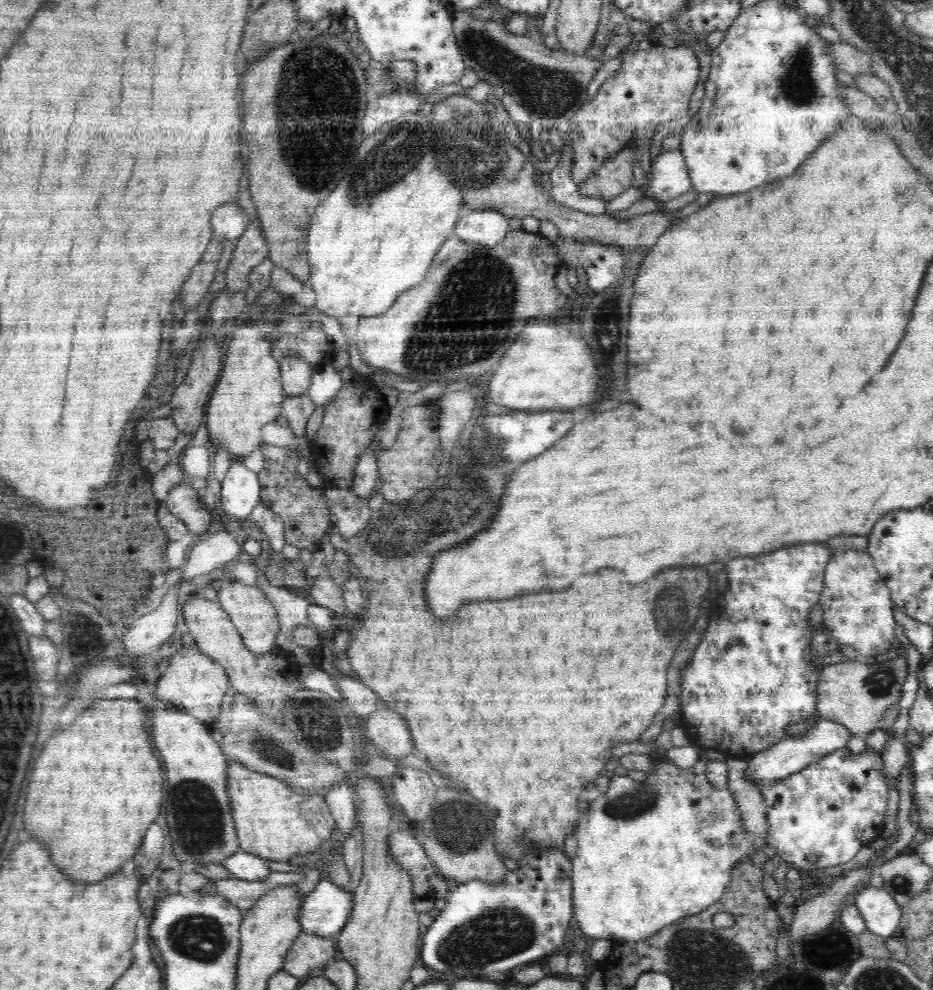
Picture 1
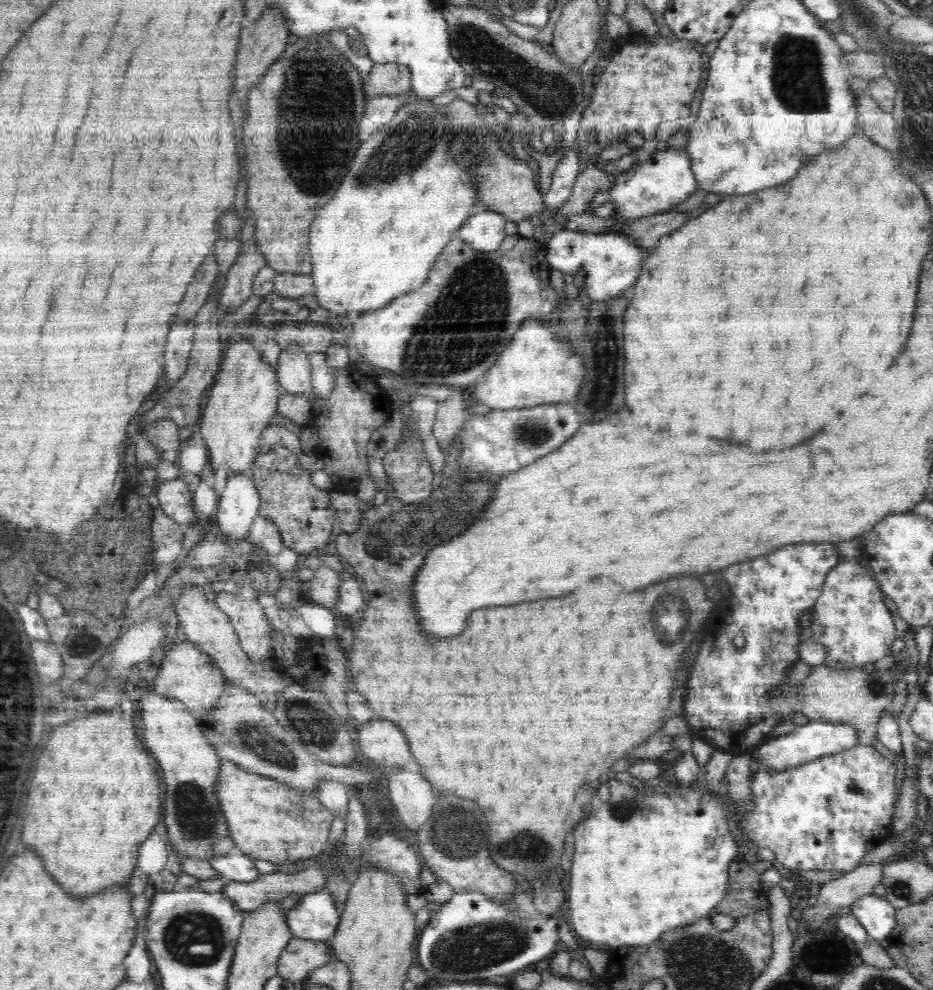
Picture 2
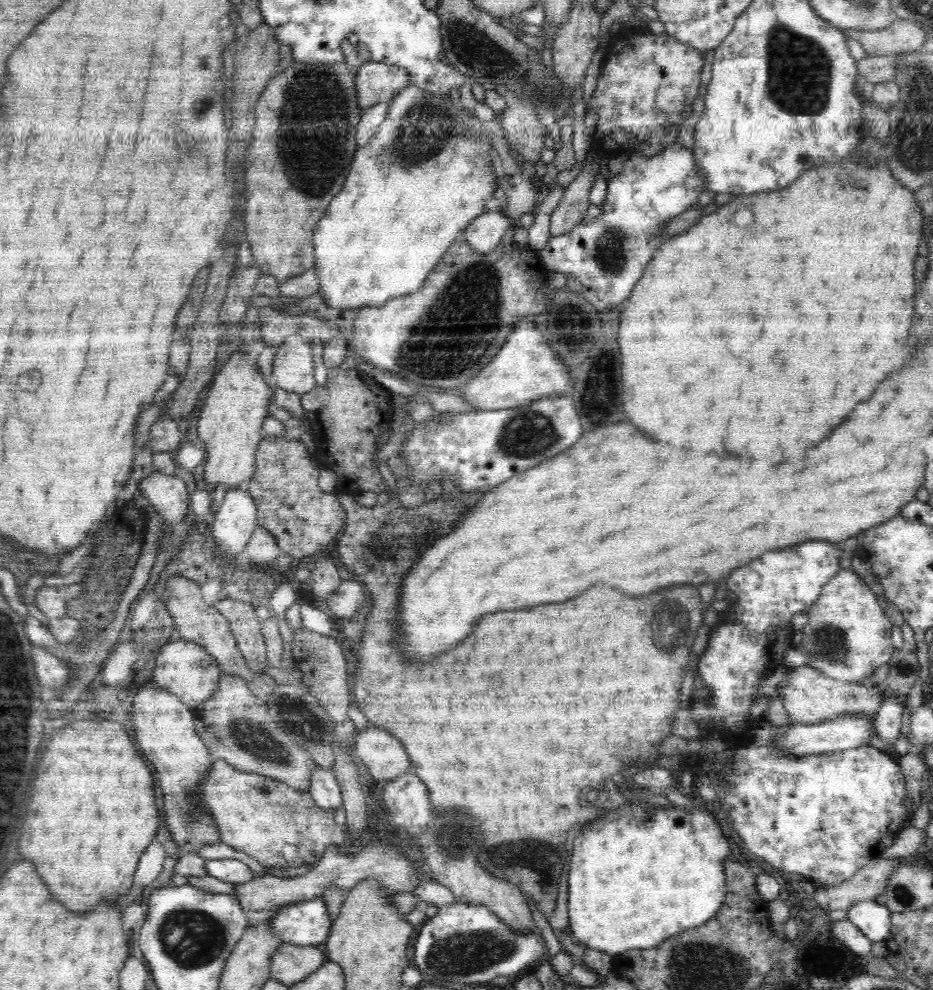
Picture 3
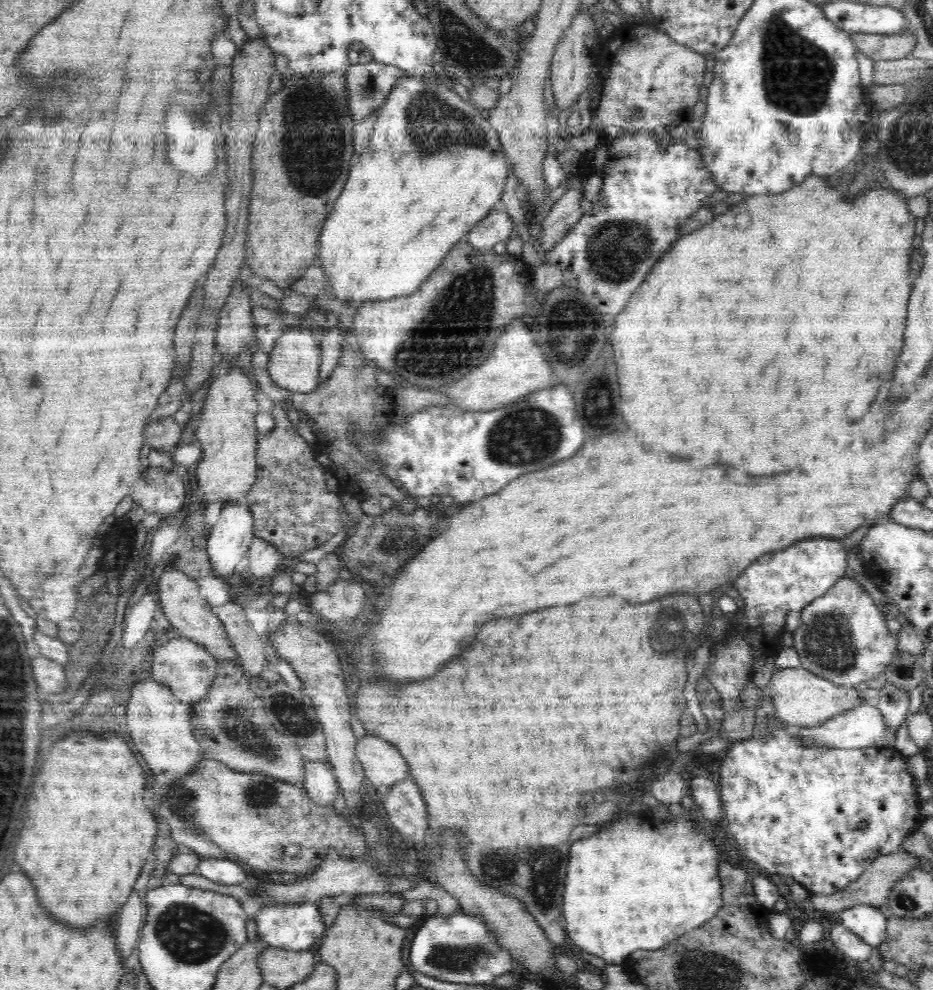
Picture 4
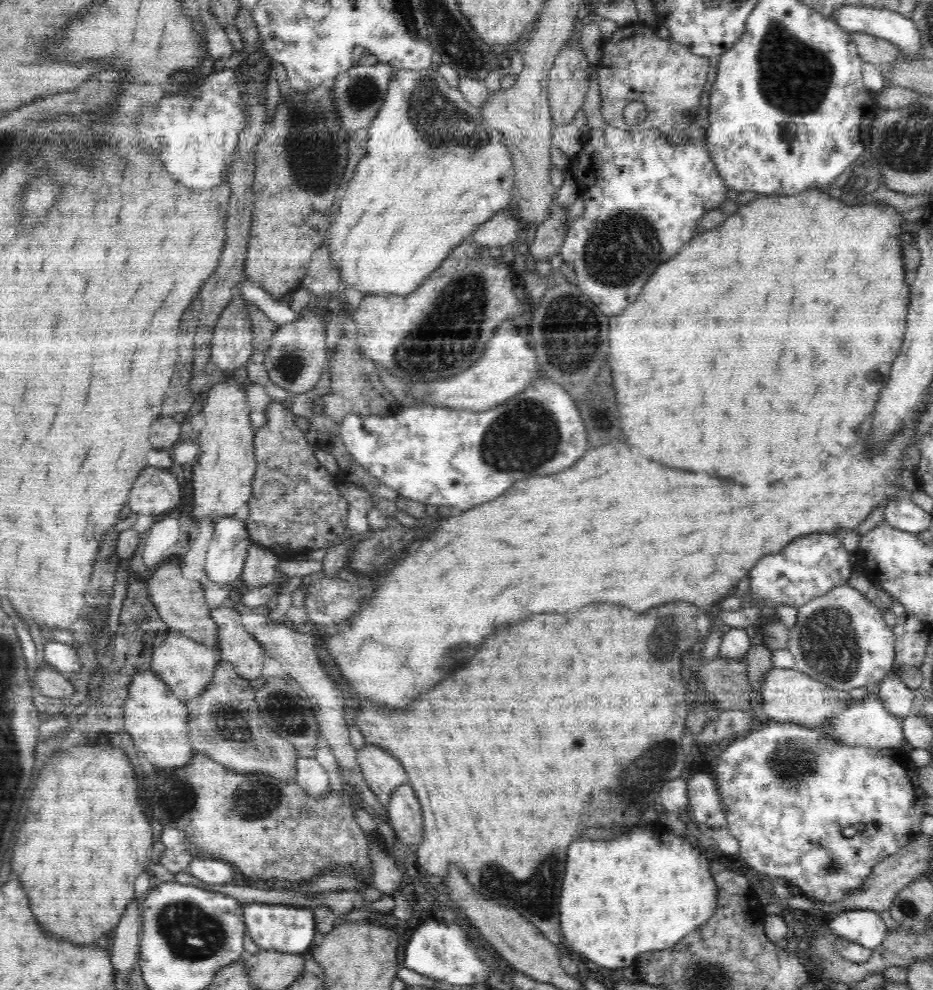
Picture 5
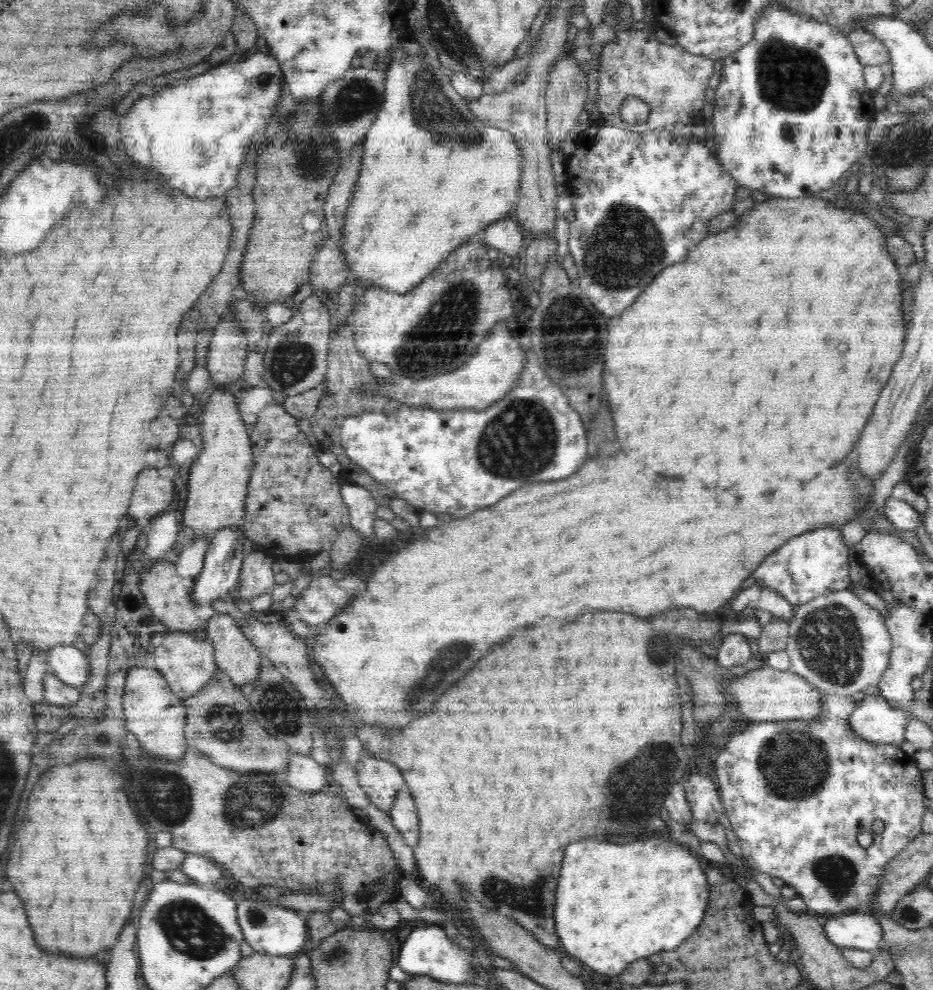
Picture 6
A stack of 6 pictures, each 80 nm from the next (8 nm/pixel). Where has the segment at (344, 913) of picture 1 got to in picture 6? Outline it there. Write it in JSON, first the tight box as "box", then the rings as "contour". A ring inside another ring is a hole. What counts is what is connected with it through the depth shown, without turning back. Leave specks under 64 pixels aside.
{"box":[235,899,307,956],"contour":[[[242,899],[235,906],[237,923],[241,928],[243,939],[250,944],[254,953],[269,954],[270,956],[296,955],[304,946],[307,938],[307,921],[302,912],[280,906],[276,903],[268,903],[266,900]]]}

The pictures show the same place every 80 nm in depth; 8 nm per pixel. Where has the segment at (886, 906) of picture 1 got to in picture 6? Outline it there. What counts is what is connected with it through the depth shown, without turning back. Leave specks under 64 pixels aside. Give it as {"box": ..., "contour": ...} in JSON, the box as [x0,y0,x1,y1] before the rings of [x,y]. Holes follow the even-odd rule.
{"box":[822,912,883,951],"contour":[[[848,912],[822,920],[829,941],[840,948],[863,951],[878,950],[883,942],[883,930],[876,913]]]}

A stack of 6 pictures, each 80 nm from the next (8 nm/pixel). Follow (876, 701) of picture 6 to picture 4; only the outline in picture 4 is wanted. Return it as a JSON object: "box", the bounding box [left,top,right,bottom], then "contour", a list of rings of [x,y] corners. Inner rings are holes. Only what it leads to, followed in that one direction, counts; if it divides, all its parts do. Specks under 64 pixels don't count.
{"box":[796,702,896,749],"contour":[[[867,702],[860,703],[852,710],[845,710],[835,717],[818,724],[806,728],[805,726],[796,728],[799,740],[805,746],[826,746],[827,748],[836,749],[864,749],[867,747],[882,748],[894,747],[896,731],[886,727],[884,715],[880,712],[877,706],[872,706]]]}

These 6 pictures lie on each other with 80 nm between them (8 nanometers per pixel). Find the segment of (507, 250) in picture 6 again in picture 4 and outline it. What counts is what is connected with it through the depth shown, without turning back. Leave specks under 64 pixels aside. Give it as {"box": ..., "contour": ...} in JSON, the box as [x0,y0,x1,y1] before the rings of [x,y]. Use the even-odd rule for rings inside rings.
{"box":[466,210,514,250],"contour":[[[492,210],[468,232],[466,240],[478,250],[492,249],[498,242],[509,240],[512,228],[514,222],[508,213]]]}

